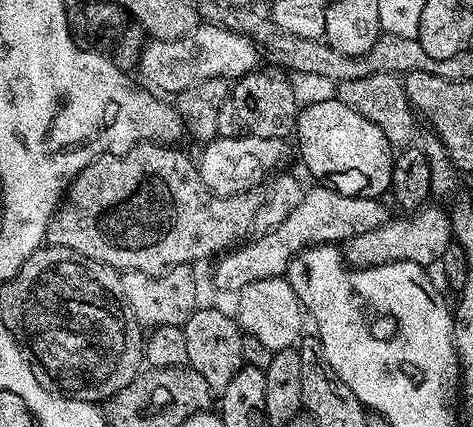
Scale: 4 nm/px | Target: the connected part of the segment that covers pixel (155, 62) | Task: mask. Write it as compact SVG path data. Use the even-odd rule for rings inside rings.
M201 24L182 38L162 42L146 41L140 53L139 71L141 70L142 76L146 78L144 81L150 87L158 91L166 90L161 92L176 96L182 90L191 88L191 84L199 84L208 78L236 80L251 73L259 66L257 50L259 54L258 43L240 30L231 30L227 26L216 24Z

